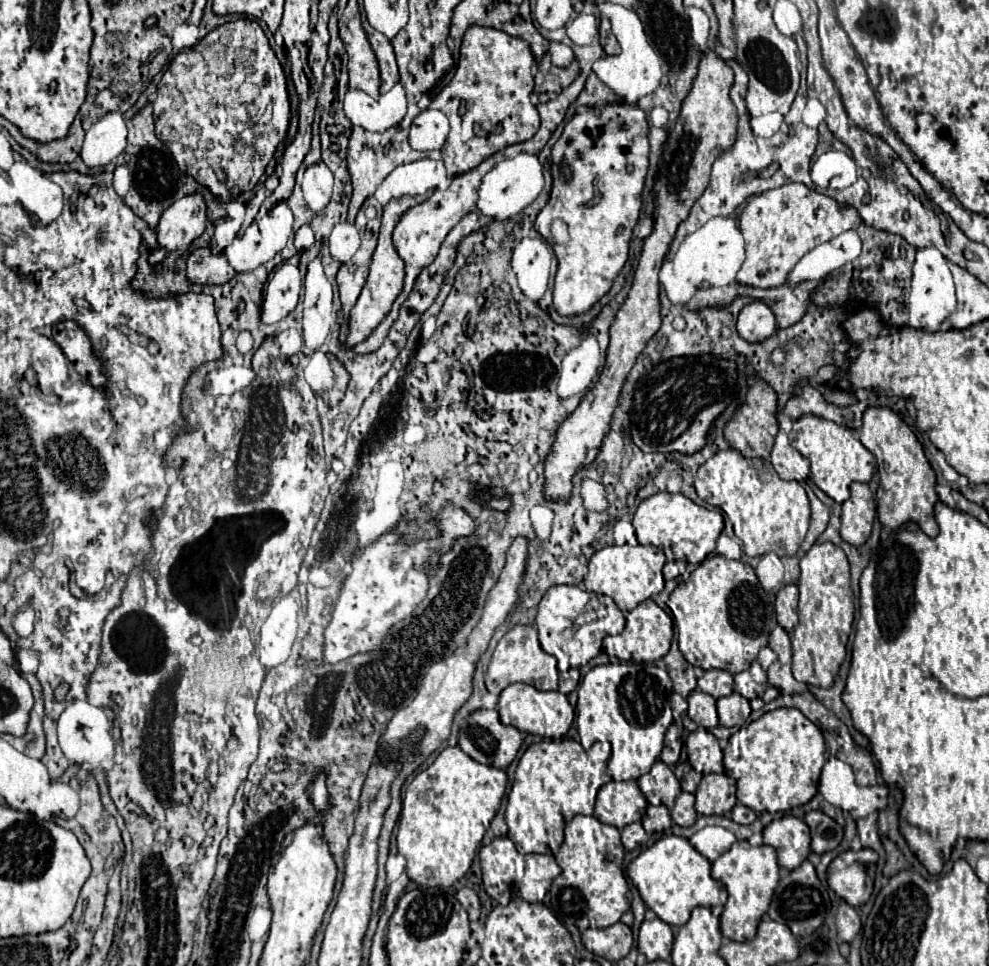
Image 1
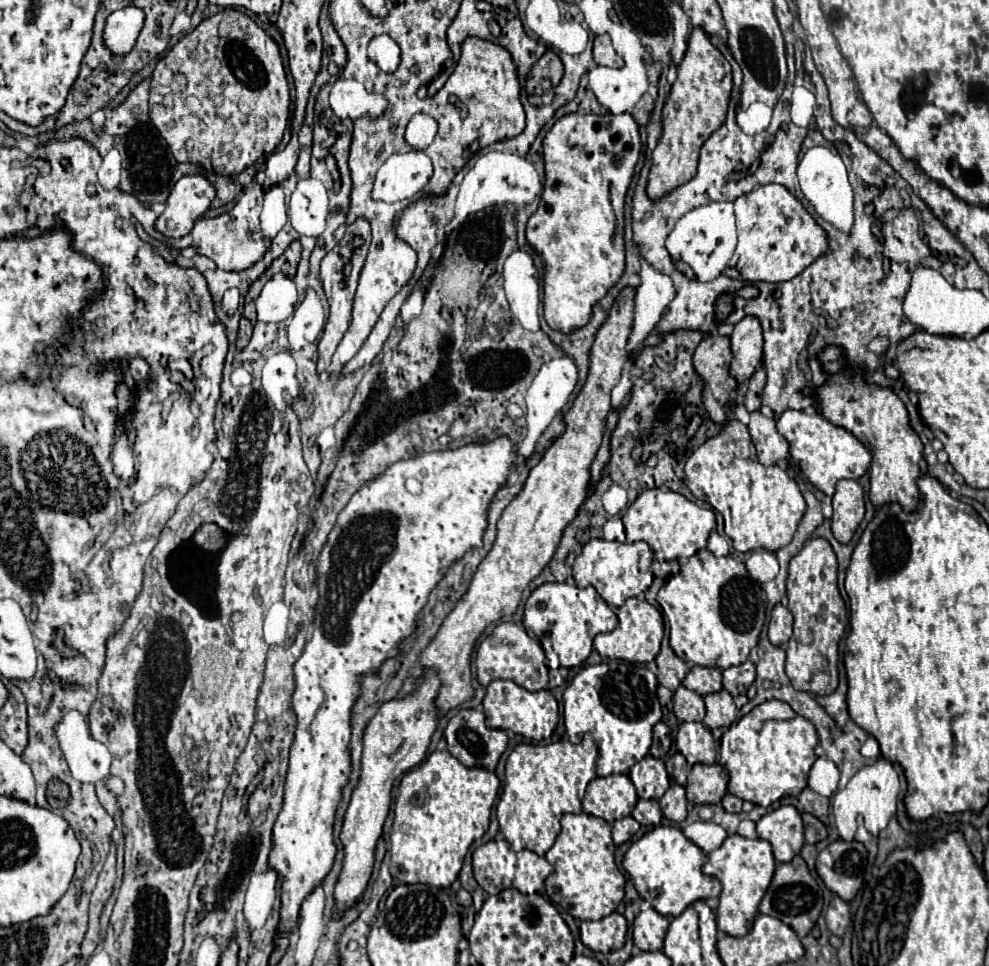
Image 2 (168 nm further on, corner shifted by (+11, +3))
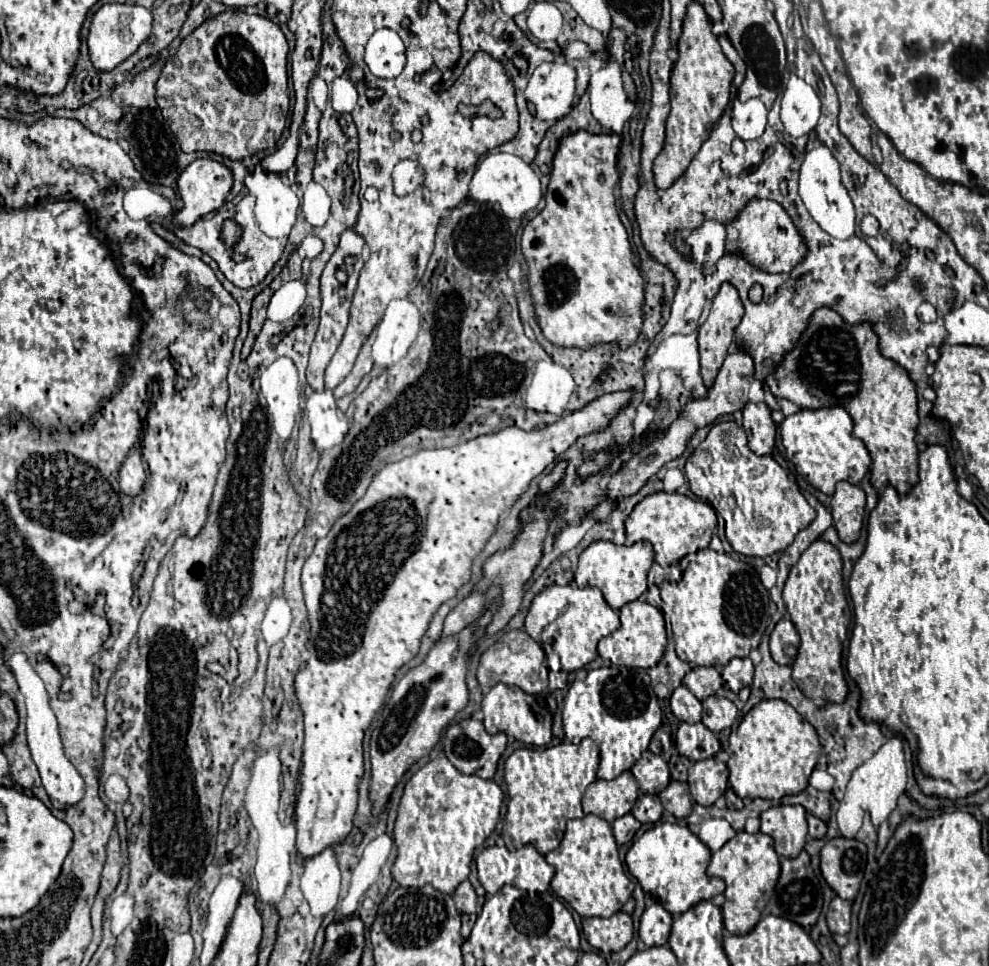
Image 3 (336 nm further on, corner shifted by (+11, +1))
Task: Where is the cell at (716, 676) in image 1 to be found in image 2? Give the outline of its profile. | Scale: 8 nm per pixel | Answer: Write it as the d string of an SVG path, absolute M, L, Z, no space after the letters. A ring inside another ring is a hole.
M695 665L687 677L683 679L683 685L699 695L709 695L715 691L721 691L721 669L717 667L699 667Z

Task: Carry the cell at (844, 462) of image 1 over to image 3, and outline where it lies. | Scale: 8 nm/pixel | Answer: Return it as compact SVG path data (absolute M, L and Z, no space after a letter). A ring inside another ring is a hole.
M843 407L817 411L801 409L799 413L783 419L783 423L779 425L779 433L787 451L787 459L795 465L797 473L825 495L833 495L839 481L857 485L871 467L871 455L865 443L853 435L853 421Z

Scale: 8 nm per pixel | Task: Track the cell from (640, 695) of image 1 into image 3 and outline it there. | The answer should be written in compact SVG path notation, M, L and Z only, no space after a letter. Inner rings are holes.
M603 667L589 671L587 677L577 679L571 687L569 693L563 699L563 730L565 739L571 743L579 744L581 739L591 737L599 749L601 749L601 763L597 769L599 779L615 779L623 771L631 769L631 765L647 751L651 735L659 729L661 725L661 707L659 701L653 693L651 679L645 673L645 669L627 669L627 667Z

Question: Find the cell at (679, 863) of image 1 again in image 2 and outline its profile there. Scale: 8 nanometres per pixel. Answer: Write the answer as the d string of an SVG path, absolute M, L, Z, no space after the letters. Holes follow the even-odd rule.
M661 825L631 843L623 857L623 867L631 875L639 895L655 911L665 917L677 917L693 901L717 897L721 893L721 883L715 877L703 875L701 867L705 861L707 855L693 841L689 841L679 827Z

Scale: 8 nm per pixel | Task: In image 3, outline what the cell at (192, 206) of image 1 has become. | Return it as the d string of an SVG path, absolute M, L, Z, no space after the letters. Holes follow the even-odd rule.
M211 159L193 161L177 179L177 189L179 189L179 197L183 201L183 207L173 215L173 225L191 227L197 219L205 217L207 213L217 211L225 203L225 197L231 189L231 183L233 183L231 171L225 165L211 161Z

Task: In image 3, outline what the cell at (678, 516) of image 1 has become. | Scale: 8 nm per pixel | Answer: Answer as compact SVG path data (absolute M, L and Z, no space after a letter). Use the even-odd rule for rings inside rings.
M653 493L635 505L631 515L625 521L625 545L637 541L649 541L655 549L655 561L659 565L673 565L685 555L705 549L717 529L715 509L705 501L693 501L687 495L679 493Z

